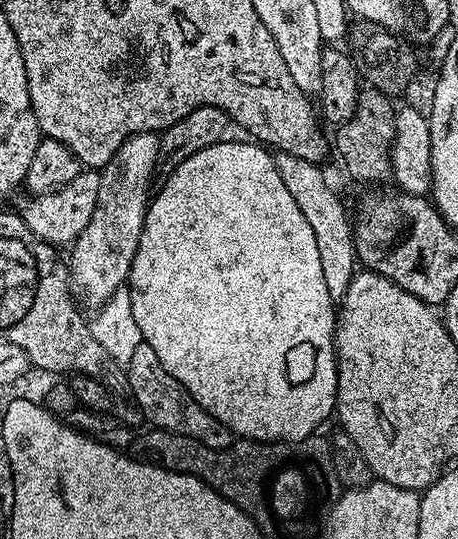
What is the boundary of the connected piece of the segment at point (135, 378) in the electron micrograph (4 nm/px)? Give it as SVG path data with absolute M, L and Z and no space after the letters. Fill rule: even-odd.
M142 341L127 365L127 372L135 400L142 406L146 420L154 428L191 437L216 451L226 451L232 447L235 442L233 432L227 425L223 425L223 421L207 413L207 409L203 409L203 405L199 405L195 397L191 397L187 388L175 381L175 377L171 377L167 369L163 369L163 364L159 362L159 357L155 357L155 349L151 349L151 345Z

